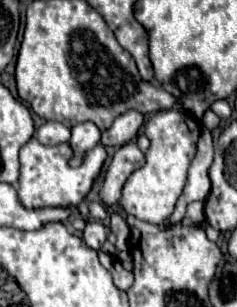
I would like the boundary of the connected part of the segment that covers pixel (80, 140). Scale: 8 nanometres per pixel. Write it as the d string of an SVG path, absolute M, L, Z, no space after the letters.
M78 123L72 127L72 137L68 141L70 149L72 149L72 159L70 159L70 165L76 167L82 163L82 157L92 149L96 147L100 141L100 131L94 123Z

